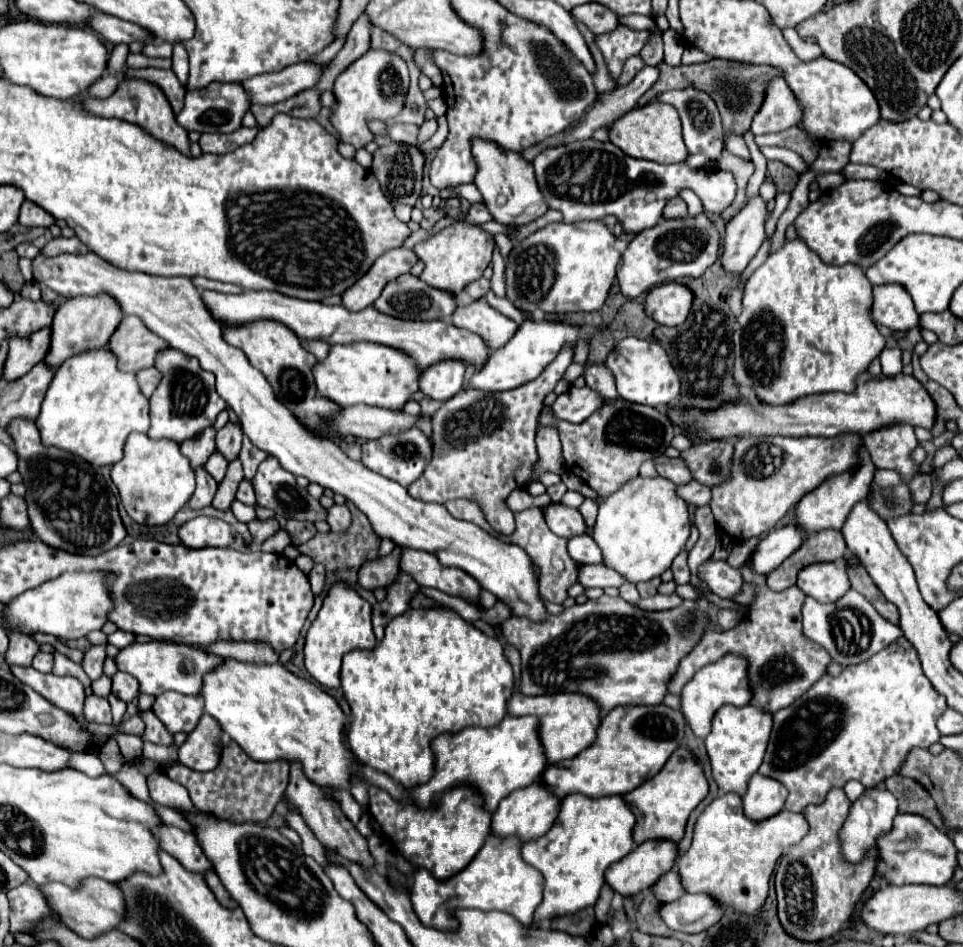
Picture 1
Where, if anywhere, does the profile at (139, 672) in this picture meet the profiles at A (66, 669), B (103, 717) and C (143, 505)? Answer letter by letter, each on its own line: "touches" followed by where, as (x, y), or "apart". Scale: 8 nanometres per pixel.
A: apart
B: apart
C: apart

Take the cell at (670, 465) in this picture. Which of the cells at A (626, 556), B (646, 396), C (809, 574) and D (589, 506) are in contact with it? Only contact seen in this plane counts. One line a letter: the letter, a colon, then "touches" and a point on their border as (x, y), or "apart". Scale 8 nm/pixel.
A: touches (667, 478)
B: apart
C: apart
D: apart

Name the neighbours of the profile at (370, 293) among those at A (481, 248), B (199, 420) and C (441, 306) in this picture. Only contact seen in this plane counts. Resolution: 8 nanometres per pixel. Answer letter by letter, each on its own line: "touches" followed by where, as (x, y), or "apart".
A: touches (415, 254)
B: apart
C: touches (388, 283)

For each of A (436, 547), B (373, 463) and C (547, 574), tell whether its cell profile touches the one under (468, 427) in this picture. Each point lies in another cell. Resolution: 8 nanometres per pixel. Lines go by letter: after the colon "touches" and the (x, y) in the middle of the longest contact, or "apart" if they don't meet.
A: touches (420, 499)
B: touches (427, 466)
C: touches (513, 530)

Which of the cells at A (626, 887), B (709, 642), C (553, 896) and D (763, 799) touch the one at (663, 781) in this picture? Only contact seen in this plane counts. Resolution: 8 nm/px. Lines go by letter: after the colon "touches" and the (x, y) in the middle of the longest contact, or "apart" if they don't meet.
A: touches (656, 839)
B: apart
C: touches (633, 815)
D: apart

